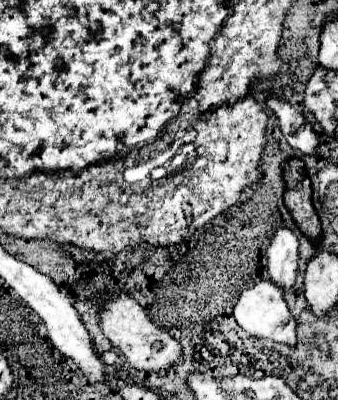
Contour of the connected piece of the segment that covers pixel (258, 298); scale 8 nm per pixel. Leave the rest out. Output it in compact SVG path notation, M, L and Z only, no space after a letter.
M261 281L255 287L249 287L241 293L237 305L233 307L233 317L237 323L253 337L257 339L271 339L275 343L285 343L289 347L295 347L295 319L287 309L287 303L283 299L283 293L277 291L277 287L271 281Z

